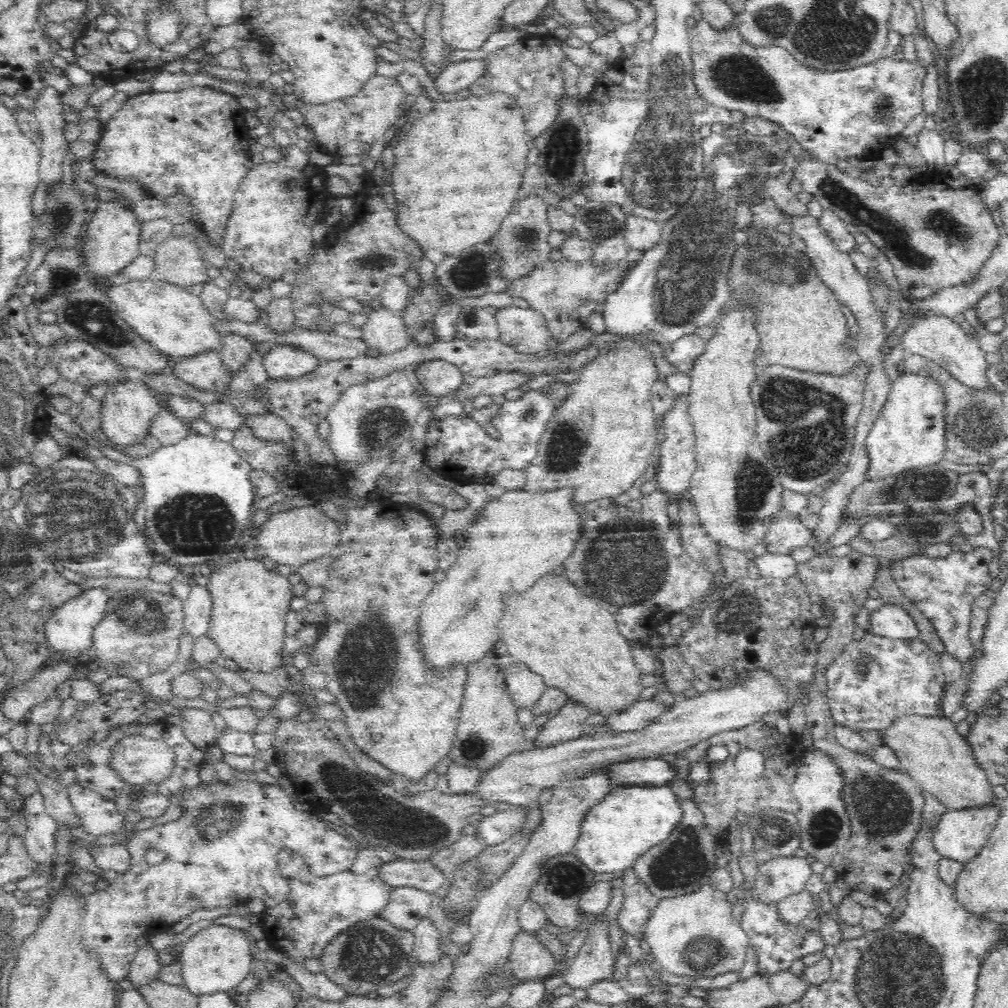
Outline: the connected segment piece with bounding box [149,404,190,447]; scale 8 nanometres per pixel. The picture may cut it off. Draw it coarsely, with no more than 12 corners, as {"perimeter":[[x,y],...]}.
{"perimeter":[[165,404],[149,428],[161,446],[189,435],[189,425]]}

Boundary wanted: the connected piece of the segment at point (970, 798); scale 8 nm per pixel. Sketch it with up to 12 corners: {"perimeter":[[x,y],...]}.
{"perimeter":[[949,717],[885,730],[902,770],[947,811],[1002,810]]}

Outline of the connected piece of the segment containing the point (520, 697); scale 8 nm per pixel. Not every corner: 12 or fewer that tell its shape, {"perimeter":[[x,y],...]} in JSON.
{"perimeter":[[523,662],[506,669],[518,708],[533,711],[547,689]]}

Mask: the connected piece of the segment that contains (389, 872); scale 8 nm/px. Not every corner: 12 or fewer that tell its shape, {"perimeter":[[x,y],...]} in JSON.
{"perimeter":[[382,861],[387,887],[410,886],[430,894],[447,882],[430,861]]}

